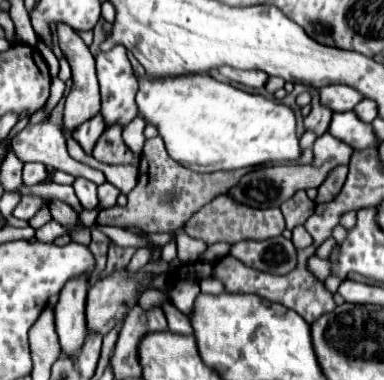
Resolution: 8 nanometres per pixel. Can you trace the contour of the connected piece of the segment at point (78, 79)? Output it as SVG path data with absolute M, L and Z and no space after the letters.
M58 22L56 24L56 34L58 34L58 44L62 48L62 54L66 56L70 68L72 68L72 90L66 96L66 108L64 108L64 128L66 130L74 130L78 124L86 122L90 116L100 112L100 88L98 88L98 78L96 78L96 66L94 66L94 56L90 52L90 48L84 44L84 40L80 38L80 34L64 24Z

